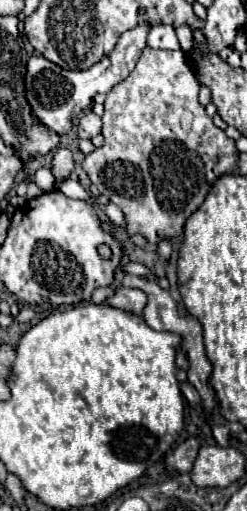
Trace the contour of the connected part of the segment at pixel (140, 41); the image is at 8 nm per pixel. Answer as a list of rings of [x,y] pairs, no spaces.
[[[138,23],[134,29],[124,31],[118,37],[116,47],[112,53],[108,53],[100,63],[90,67],[88,71],[68,71],[60,69],[52,61],[44,59],[42,55],[32,55],[28,59],[28,71],[26,71],[26,101],[32,107],[32,115],[50,131],[64,135],[72,129],[74,121],[78,115],[92,103],[96,93],[108,93],[116,83],[126,79],[136,65],[136,59],[146,47],[146,37],[148,37],[150,25],[148,23]]]

